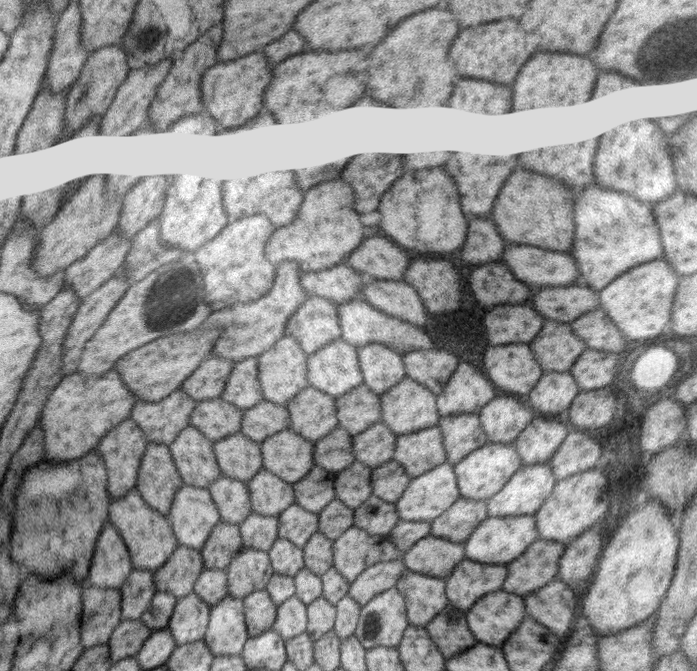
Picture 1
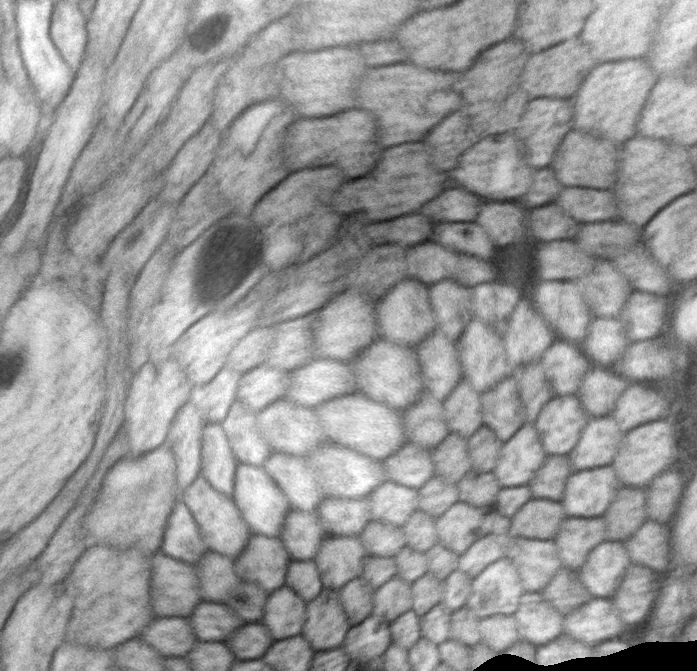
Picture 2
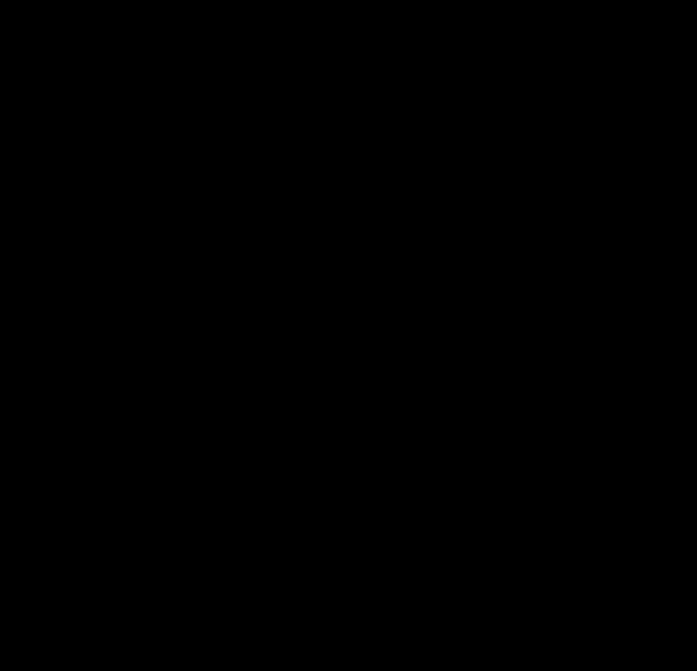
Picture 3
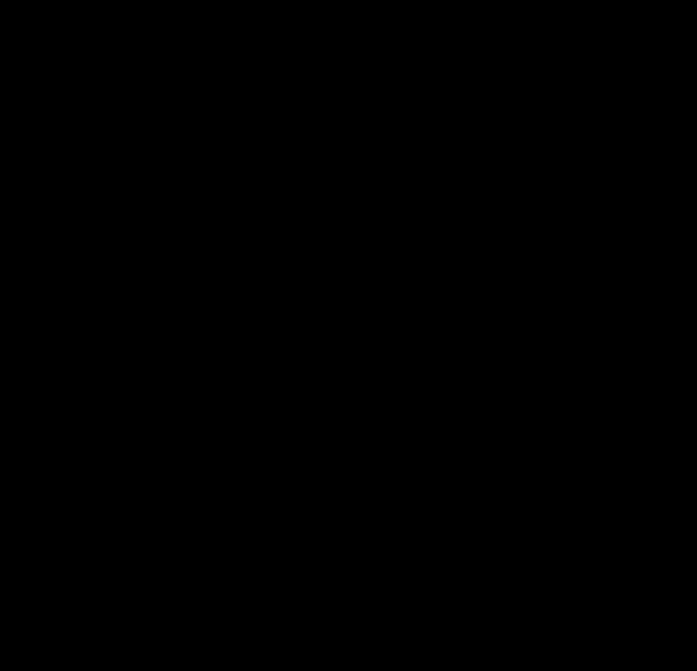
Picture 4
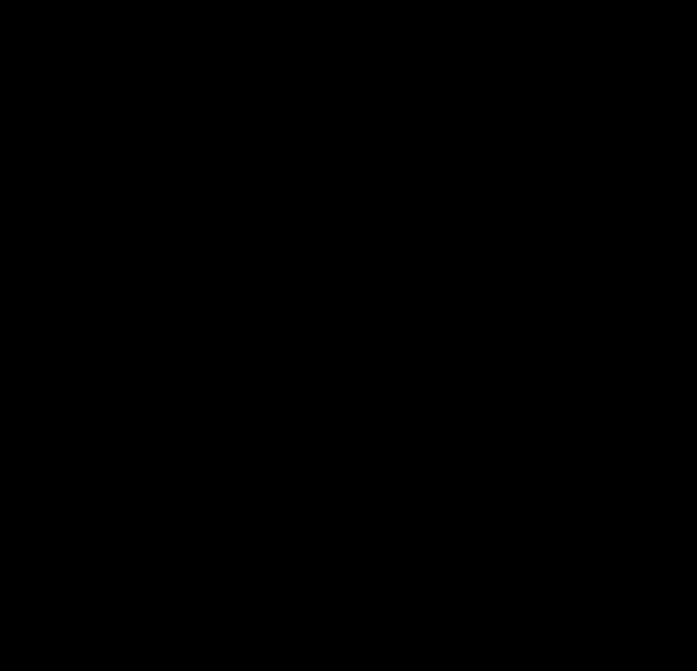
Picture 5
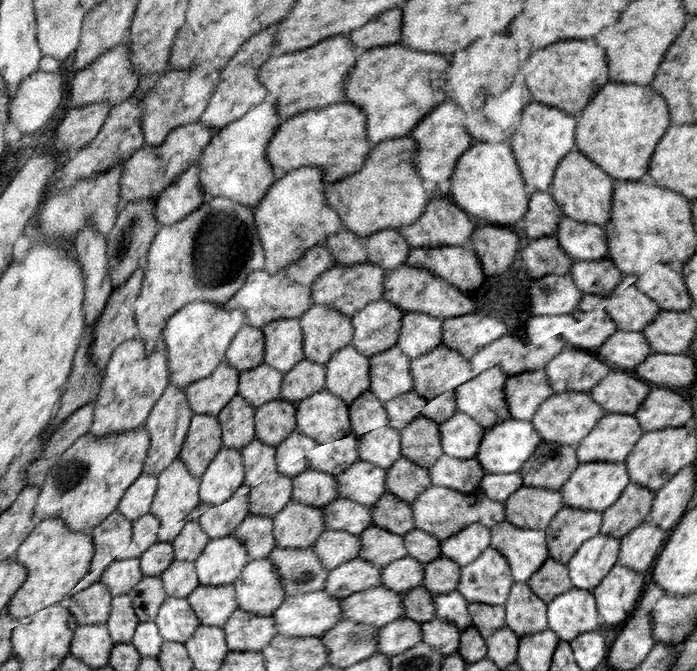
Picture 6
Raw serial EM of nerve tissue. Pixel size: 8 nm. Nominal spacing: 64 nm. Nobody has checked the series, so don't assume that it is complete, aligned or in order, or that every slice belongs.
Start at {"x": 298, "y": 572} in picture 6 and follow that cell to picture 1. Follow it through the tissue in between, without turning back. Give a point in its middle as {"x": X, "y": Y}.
{"x": 260, "y": 614}

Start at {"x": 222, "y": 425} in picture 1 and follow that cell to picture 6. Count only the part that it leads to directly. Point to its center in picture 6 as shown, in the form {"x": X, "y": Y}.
{"x": 259, "y": 385}

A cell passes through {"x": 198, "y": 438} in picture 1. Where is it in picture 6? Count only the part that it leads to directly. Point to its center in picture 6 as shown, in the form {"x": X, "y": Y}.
{"x": 238, "y": 419}

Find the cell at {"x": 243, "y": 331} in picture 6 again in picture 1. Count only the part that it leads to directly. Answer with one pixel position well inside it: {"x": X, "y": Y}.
{"x": 206, "y": 385}

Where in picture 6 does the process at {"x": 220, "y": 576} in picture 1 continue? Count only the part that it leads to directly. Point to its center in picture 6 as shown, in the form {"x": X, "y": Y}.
{"x": 256, "y": 533}

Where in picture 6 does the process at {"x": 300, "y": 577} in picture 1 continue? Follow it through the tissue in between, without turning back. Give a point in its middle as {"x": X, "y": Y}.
{"x": 383, "y": 545}

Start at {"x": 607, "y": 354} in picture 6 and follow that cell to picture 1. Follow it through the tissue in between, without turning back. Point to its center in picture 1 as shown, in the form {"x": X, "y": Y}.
{"x": 556, "y": 393}

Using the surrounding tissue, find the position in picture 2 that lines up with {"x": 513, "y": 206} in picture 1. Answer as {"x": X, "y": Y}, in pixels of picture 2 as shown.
{"x": 573, "y": 156}

